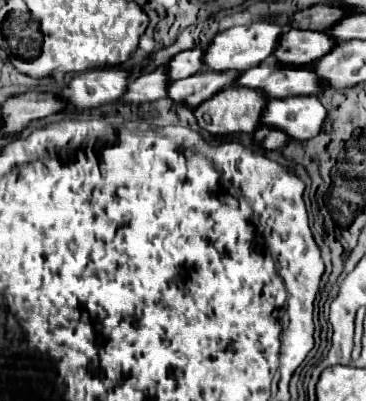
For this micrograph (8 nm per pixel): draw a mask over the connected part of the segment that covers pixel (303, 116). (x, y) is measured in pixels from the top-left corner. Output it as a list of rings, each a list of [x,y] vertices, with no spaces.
[[[315,95],[269,99],[261,115],[261,125],[287,133],[289,139],[305,141],[319,133],[327,111]]]

